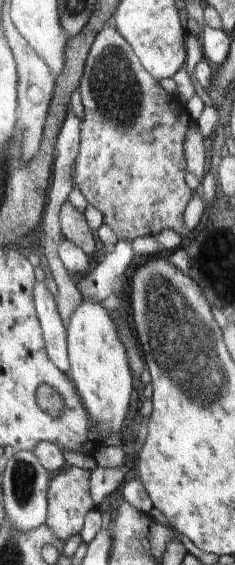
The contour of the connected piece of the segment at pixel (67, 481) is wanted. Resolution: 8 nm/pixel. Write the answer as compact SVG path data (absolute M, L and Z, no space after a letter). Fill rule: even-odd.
M66 464L61 471L54 474L49 481L47 491L48 513L46 524L59 541L65 543L72 536L79 535L84 526L84 519L91 509L95 509L95 503L89 493L90 470Z

